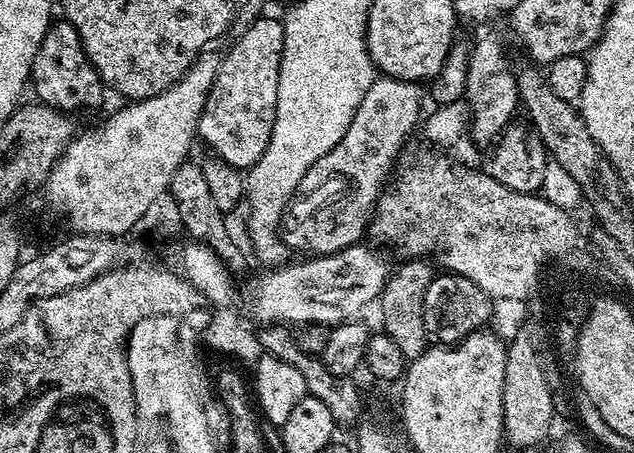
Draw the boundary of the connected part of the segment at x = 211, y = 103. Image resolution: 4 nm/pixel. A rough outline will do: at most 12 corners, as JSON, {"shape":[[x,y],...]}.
{"shape":[[282,19],[233,40],[197,138],[249,169],[268,149]]}

